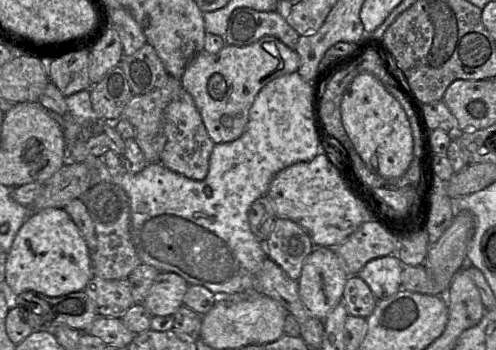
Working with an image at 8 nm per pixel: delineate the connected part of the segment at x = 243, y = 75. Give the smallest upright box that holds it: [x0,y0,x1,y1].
[182,36,298,144]

